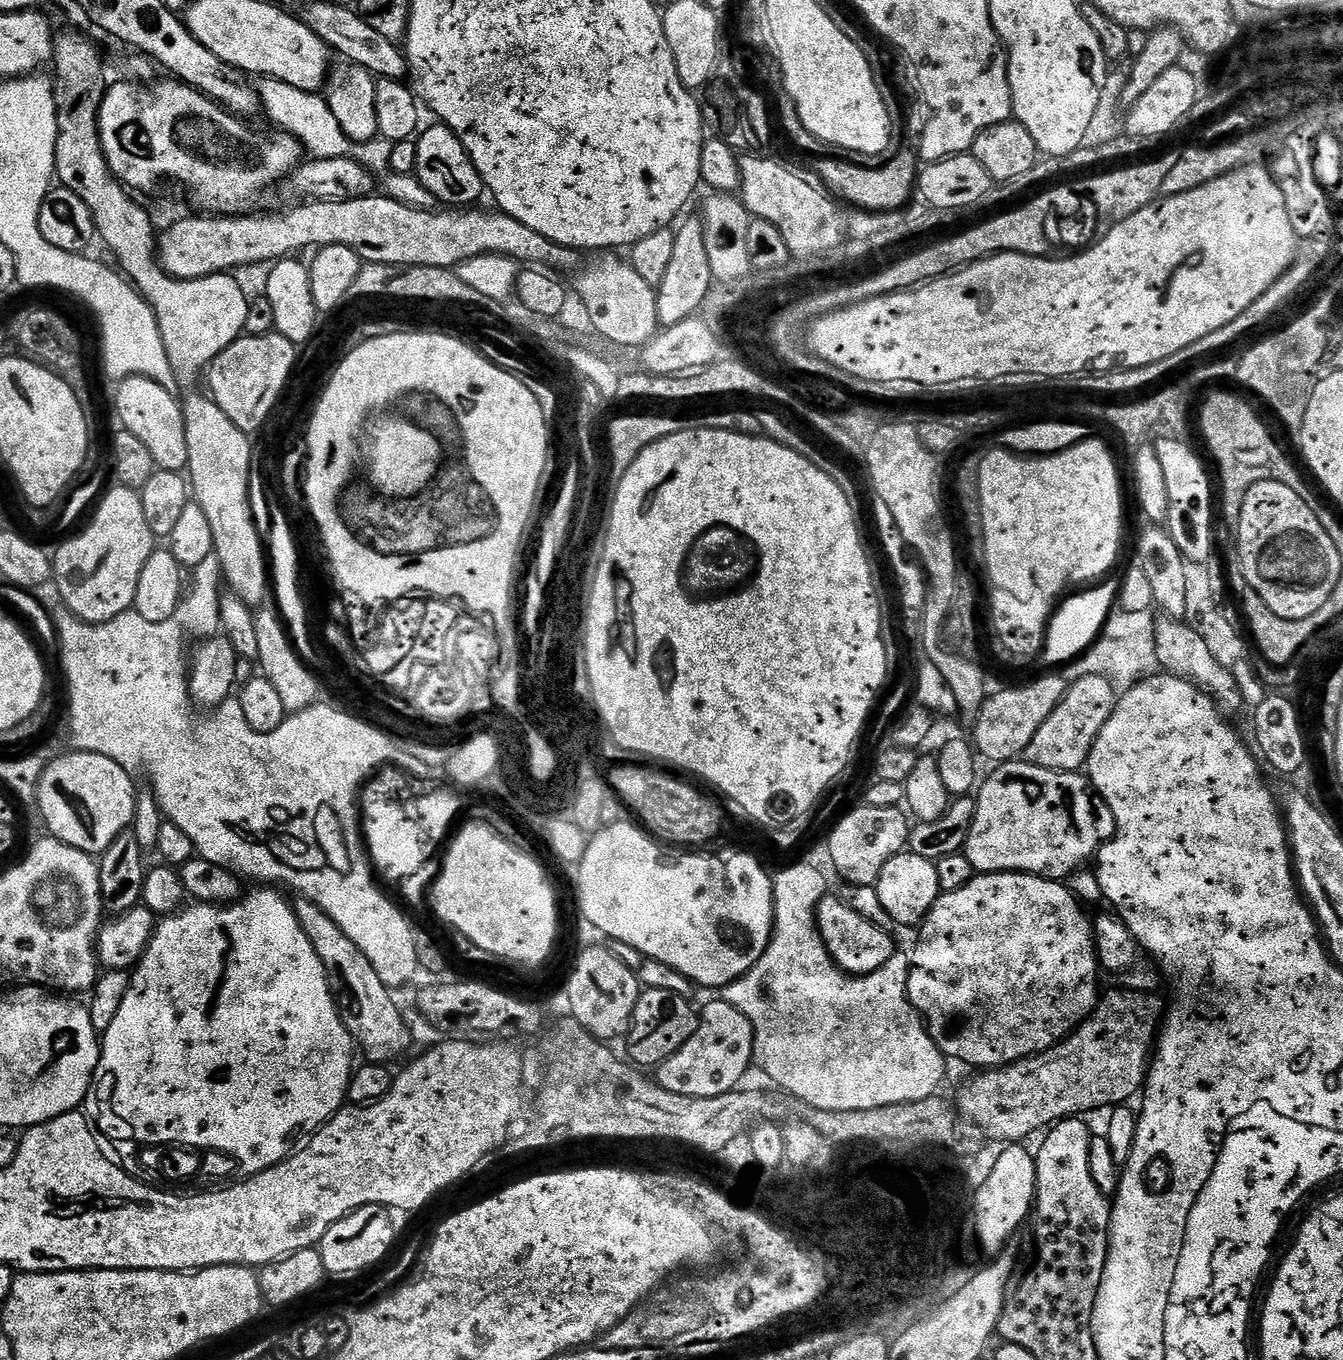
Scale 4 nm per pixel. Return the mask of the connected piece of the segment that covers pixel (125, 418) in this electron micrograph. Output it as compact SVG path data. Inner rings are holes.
M134 376L117 385L116 408L125 431L145 443L154 456L158 470L181 473L188 465L184 412L179 399L164 390L160 384L142 376Z

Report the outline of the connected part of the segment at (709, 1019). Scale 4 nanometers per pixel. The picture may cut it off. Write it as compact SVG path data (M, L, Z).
M723 998L712 1000L698 1012L698 1023L694 1034L690 1034L690 1042L678 1050L678 1054L670 1054L666 1062L662 1062L659 1068L655 1069L655 1083L661 1084L670 1094L686 1094L690 1098L718 1098L718 1094L737 1091L741 1087L740 1079L748 1072L748 1067L753 1067L754 1061L754 1030L750 1026L750 1018L742 1014L730 1002Z

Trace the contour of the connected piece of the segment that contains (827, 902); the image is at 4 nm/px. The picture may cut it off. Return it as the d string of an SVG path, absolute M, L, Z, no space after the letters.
M825 895L824 901L816 907L816 925L820 931L822 942L830 954L830 958L849 976L865 976L870 974L874 970L886 966L886 962L890 962L890 958L897 955L898 948L896 948L895 942L892 941L892 938L894 938L893 933L884 932L878 926L866 922L866 918L862 918L862 914L854 914L854 910L850 910L850 906L845 904L839 895Z

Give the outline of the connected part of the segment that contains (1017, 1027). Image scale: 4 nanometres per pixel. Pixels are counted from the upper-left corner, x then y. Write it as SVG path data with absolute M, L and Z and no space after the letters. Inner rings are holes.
M985 872L983 874L977 874L973 876L971 882L966 886L962 886L962 890L954 890L953 892L945 892L939 896L934 902L934 906L928 911L927 916L924 917L922 923L919 925L918 931L920 931L920 941L916 944L916 949L910 952L911 959L924 960L920 964L920 972L916 969L916 966L909 967L908 970L908 1001L916 1007L917 1012L924 1017L928 1025L928 1033L932 1035L932 1040L940 1048L940 1051L944 1053L945 1057L951 1058L952 1056L956 1060L961 1060L964 1064L973 1064L976 1070L991 1070L993 1068L1004 1068L1008 1064L1013 1064L1019 1060L1027 1060L1030 1056L1037 1056L1039 1052L1045 1052L1065 1040L1071 1032L1084 1020L1087 1020L1092 1015L1092 1011L1096 1009L1098 1003L1098 997L1101 995L1100 984L1096 981L1096 972L1098 973L1098 957L1096 955L1096 934L1094 931L1093 921L1088 920L1085 905L1077 899L1076 895L1071 892L1064 882L1059 880L1045 880L1042 876L1030 876L1026 872ZM952 1020L960 1020L960 1029L953 1034L948 1027L951 1026Z

